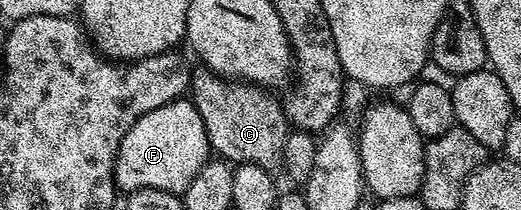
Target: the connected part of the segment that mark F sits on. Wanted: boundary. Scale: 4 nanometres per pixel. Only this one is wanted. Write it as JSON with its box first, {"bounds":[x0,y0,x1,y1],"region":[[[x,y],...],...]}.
{"bounds":[116,97,209,193],"region":[[[181,97],[138,117],[138,121],[134,121],[132,128],[126,133],[126,137],[122,137],[122,145],[116,154],[116,186],[124,193],[137,191],[143,187],[183,193],[209,159],[206,125],[202,125],[202,117],[191,101]]]}

